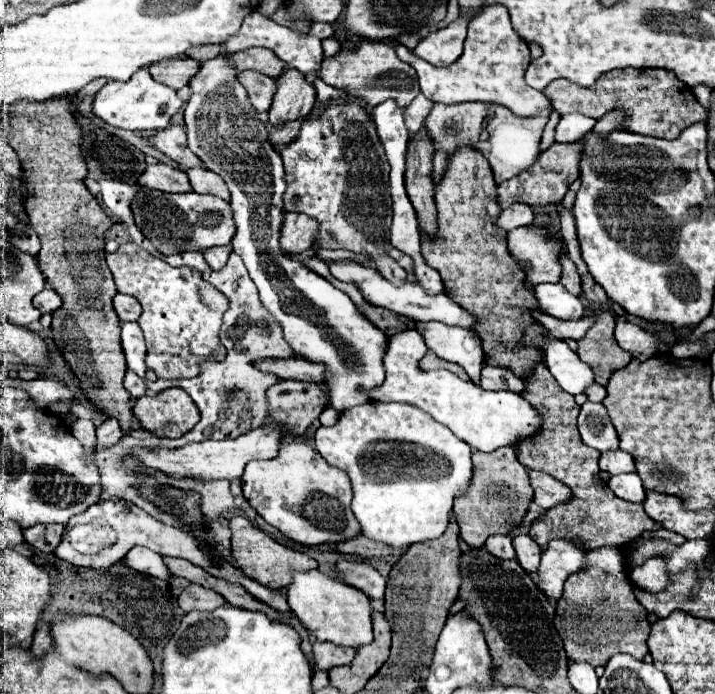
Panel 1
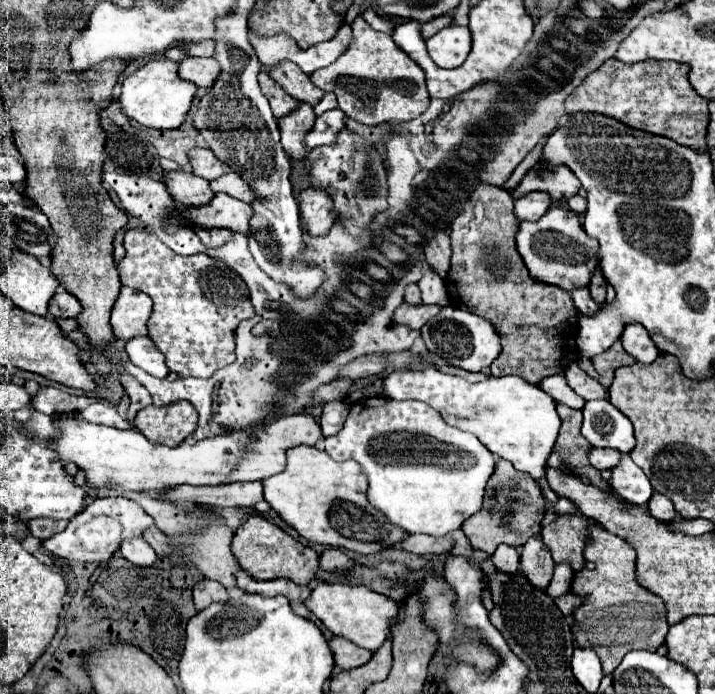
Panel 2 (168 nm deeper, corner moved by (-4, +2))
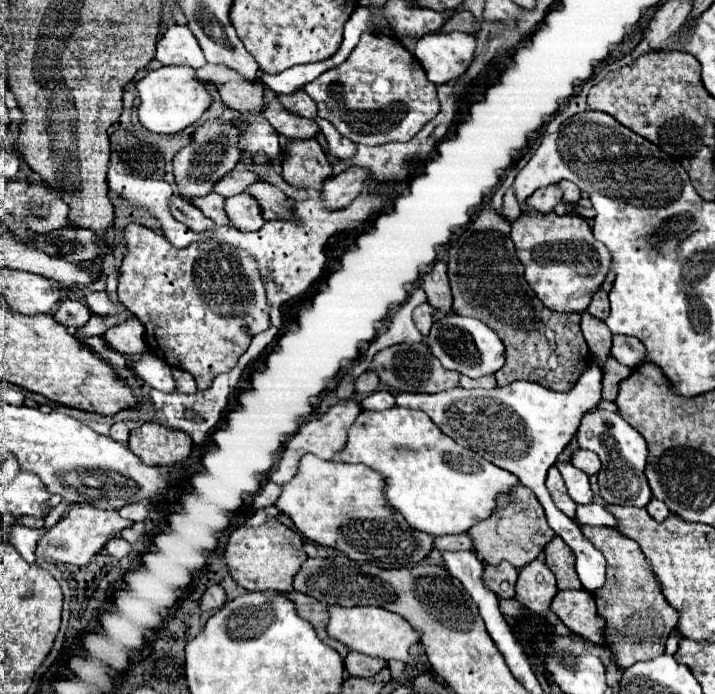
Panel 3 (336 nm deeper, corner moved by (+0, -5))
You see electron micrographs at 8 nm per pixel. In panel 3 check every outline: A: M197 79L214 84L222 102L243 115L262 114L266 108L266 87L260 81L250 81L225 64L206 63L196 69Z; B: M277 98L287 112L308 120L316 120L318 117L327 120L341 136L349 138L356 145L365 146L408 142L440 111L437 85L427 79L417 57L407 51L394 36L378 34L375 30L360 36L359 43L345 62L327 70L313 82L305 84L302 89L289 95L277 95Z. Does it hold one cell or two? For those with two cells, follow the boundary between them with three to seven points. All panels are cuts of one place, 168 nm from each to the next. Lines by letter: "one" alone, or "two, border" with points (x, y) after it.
A: one
B: two, border (302, 88), (314, 102), (318, 116)

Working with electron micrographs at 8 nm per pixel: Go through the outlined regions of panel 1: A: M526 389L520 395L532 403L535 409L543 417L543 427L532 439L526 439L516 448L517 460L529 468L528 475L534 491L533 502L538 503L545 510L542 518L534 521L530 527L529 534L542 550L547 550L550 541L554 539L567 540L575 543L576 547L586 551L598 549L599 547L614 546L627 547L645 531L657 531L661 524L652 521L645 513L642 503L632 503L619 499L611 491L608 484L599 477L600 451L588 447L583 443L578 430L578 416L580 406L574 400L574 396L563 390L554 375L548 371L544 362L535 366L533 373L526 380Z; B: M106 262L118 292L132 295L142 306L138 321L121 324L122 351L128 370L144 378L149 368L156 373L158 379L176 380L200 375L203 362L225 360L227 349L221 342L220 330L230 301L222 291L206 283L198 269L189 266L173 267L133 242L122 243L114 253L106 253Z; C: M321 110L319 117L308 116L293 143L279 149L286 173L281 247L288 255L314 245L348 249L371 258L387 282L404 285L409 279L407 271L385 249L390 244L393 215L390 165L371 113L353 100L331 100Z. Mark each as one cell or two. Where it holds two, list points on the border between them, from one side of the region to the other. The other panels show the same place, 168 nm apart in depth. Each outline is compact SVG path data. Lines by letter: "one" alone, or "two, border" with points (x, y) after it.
A: two, border (529, 470), (547, 472), (573, 491), (573, 497), (568, 502), (546, 509)
B: two, border (136, 321), (145, 342), (145, 363), (147, 368)
C: two, border (285, 212), (300, 211), (318, 223), (315, 244)

